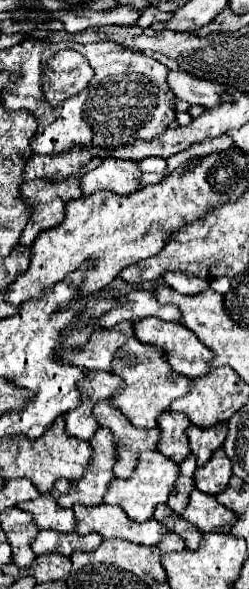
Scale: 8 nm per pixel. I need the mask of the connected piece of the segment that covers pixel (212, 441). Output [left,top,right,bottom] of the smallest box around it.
[187,422,227,466]

